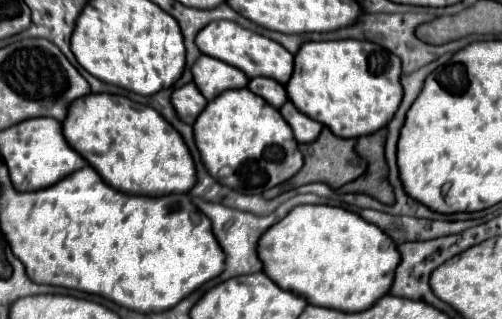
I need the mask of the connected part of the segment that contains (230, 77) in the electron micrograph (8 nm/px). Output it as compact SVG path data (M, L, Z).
M206 54L198 58L198 62L192 68L192 74L194 74L194 84L208 100L216 98L224 90L248 86L248 76L242 74L242 70L224 64L222 60L210 58Z

